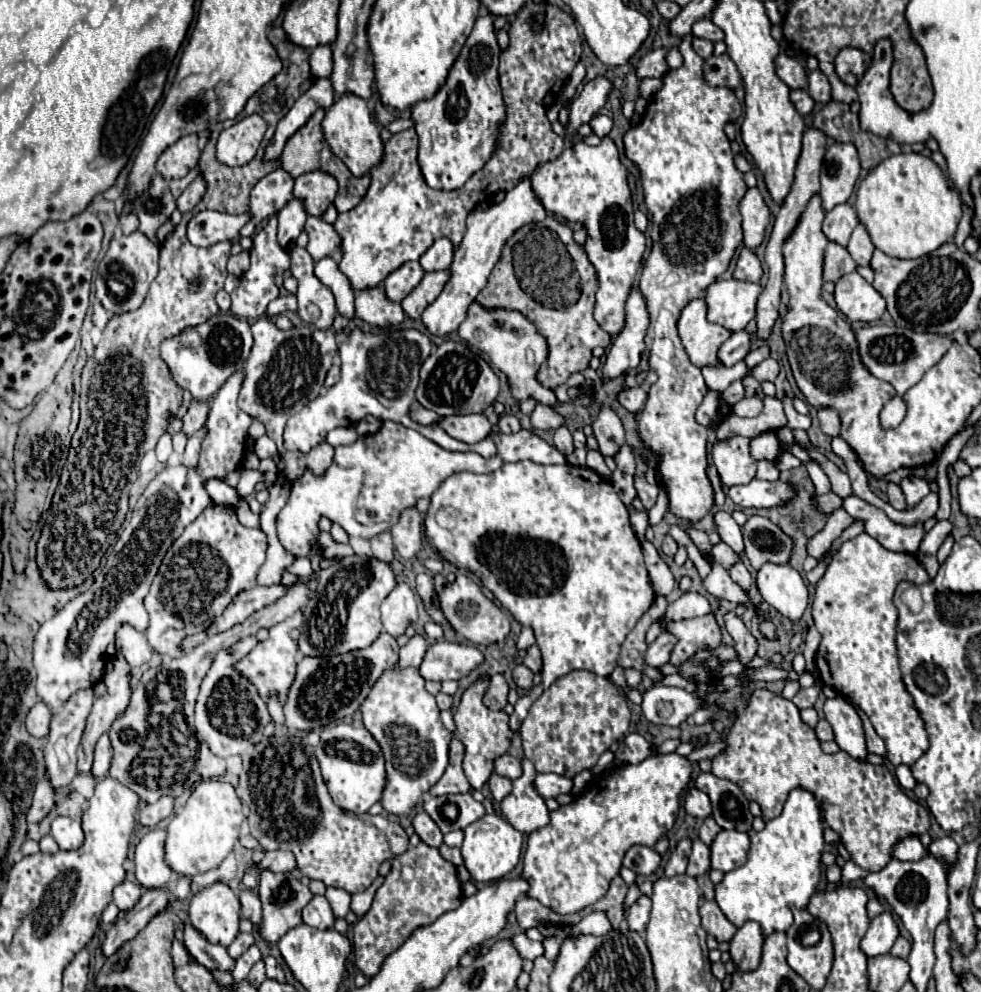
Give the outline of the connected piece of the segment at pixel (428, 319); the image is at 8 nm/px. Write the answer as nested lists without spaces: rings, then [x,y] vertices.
[[[524,177],[514,189],[506,191],[506,197],[500,203],[490,205],[484,211],[472,211],[466,220],[466,235],[460,243],[460,247],[454,253],[454,261],[450,265],[452,277],[446,283],[444,291],[438,295],[434,303],[426,307],[422,313],[422,323],[428,327],[434,335],[448,335],[458,329],[458,325],[466,319],[468,305],[476,299],[476,295],[486,287],[488,275],[492,273],[494,265],[498,263],[502,255],[502,247],[506,241],[524,225],[544,221],[546,211],[542,201],[538,201],[538,195],[534,193],[530,185],[530,177]]]

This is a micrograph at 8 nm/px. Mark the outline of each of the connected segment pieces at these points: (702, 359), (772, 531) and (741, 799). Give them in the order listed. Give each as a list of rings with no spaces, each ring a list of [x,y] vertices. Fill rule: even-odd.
[[[704,299],[690,301],[678,319],[678,335],[682,345],[696,367],[702,365],[718,365],[716,351],[730,337],[724,327],[714,325],[706,319]]]
[[[752,515],[742,527],[746,557],[754,569],[764,563],[786,563],[792,553],[792,539],[780,531],[770,519]]]
[[[698,773],[694,785],[710,797],[712,817],[722,829],[752,831],[754,817],[748,811],[748,799],[732,781],[720,779],[712,773]]]

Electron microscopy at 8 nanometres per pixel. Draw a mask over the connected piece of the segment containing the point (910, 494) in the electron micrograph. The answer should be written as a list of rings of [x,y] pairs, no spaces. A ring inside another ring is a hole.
[[[912,475],[900,481],[900,489],[902,489],[904,495],[906,495],[908,507],[914,507],[922,497],[926,497],[926,495],[930,493],[928,483],[922,481],[922,479],[918,479],[918,477],[912,477]]]

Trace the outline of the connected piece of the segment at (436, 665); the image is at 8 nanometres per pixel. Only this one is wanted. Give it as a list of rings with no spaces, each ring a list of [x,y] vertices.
[[[436,641],[428,647],[420,675],[430,681],[462,679],[484,663],[484,655],[472,645]]]

